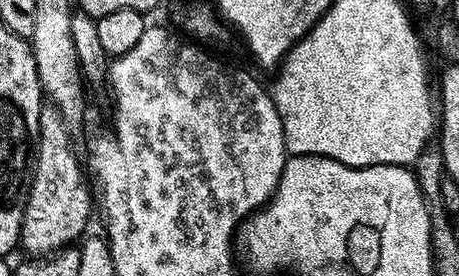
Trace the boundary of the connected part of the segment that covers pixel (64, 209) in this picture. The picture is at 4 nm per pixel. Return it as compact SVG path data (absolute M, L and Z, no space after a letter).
M44 104L39 117L39 151L35 153L35 179L29 192L19 237L22 249L31 253L28 255L46 256L78 243L84 237L83 229L91 218L93 194L89 189L84 163L83 166L79 163L79 158L71 147L71 134L72 127L67 125L58 108L52 104Z

